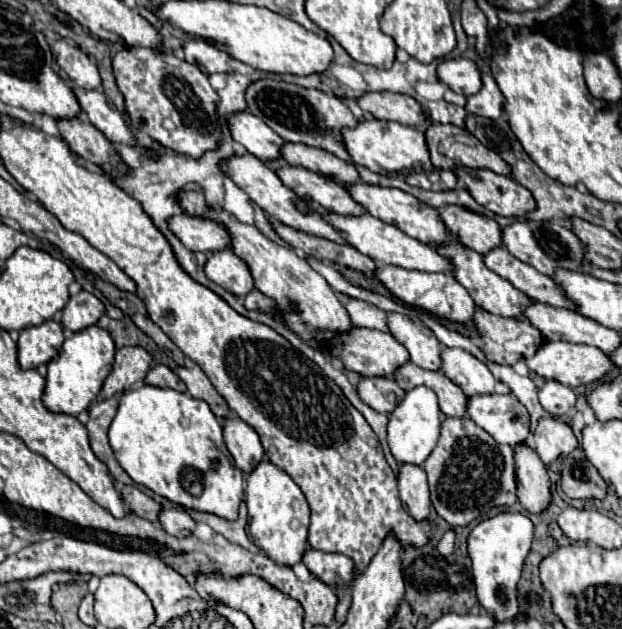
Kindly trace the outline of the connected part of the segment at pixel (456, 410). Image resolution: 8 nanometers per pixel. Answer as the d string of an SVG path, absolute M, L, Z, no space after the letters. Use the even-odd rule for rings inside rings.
M406 362L400 368L396 368L394 380L396 380L396 384L400 384L402 390L410 390L416 384L428 386L428 388L432 388L436 392L438 402L440 402L440 410L446 416L454 416L454 418L466 416L466 402L468 402L468 398L440 370L424 370L420 366L412 364L412 362ZM402 372L410 372L410 374L402 376Z

